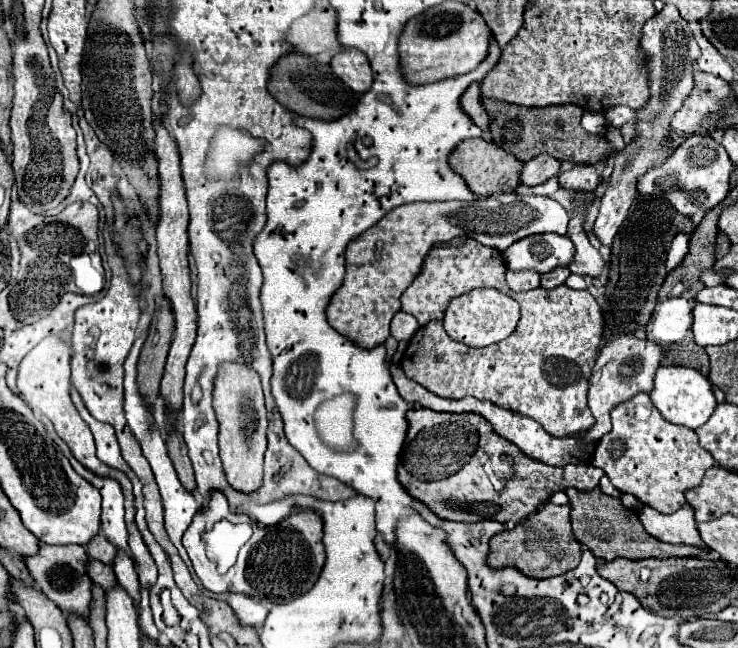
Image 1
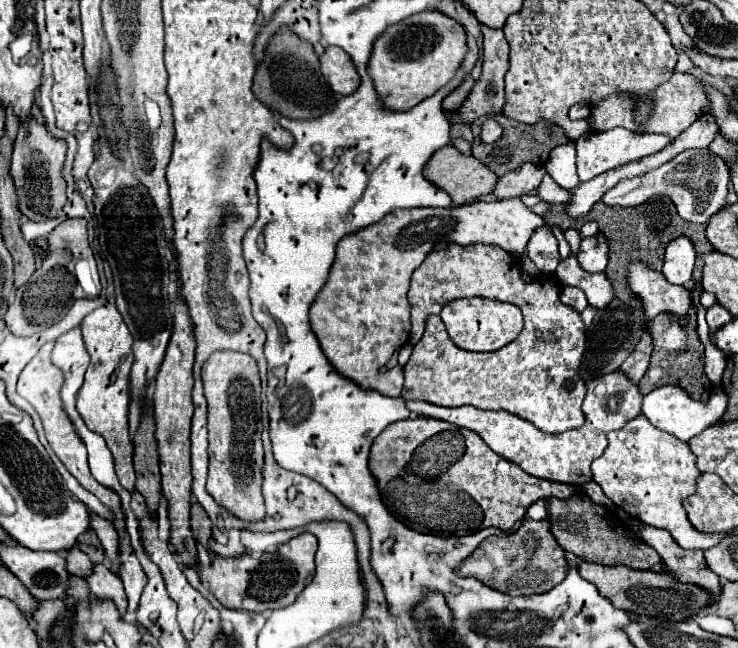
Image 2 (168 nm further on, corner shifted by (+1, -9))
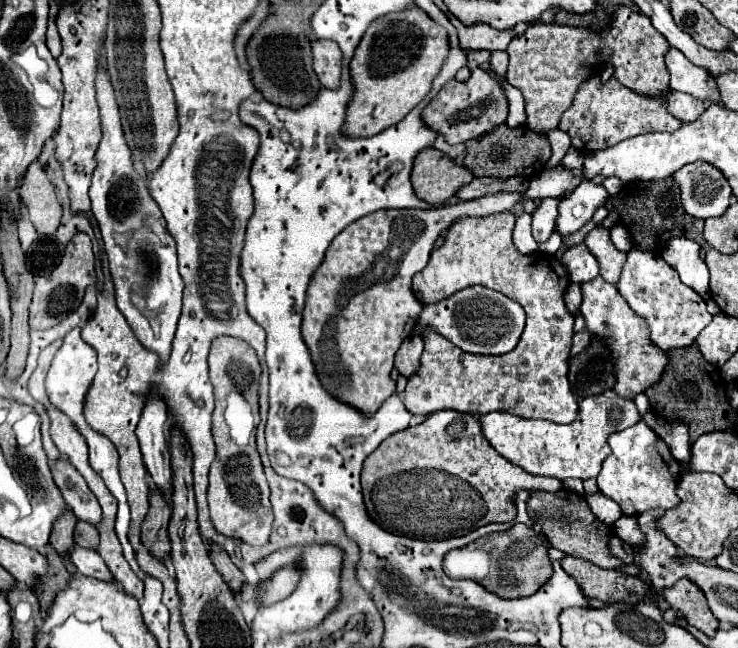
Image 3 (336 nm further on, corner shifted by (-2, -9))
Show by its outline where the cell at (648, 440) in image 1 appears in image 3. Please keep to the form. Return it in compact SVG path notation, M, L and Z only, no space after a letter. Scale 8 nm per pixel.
M638 421L636 425L610 435L608 445L612 453L604 461L596 481L598 489L614 499L624 515L640 515L648 509L672 509L680 503L676 495L680 465L670 457L666 445L660 449L662 439L658 439L658 435L644 421Z

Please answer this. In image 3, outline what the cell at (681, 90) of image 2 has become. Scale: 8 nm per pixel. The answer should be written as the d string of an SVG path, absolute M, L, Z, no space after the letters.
M590 75L586 83L578 87L574 103L562 115L558 129L570 135L572 147L588 153L602 151L604 147L612 147L634 135L652 131L676 131L680 123L682 121L674 119L666 111L666 101L662 97L658 97L658 101L644 99L642 95L630 93L630 89L622 87L614 77L610 77L608 81L600 81L600 75Z

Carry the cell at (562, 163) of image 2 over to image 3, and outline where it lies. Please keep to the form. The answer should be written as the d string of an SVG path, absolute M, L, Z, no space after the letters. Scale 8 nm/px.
M542 199L538 203L536 211L532 213L532 235L538 243L548 241L548 237L552 235L556 215L558 215L558 199Z

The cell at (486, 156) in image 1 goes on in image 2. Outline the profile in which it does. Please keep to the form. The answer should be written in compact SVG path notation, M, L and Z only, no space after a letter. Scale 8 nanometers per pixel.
M447 145L447 147L439 149L431 157L431 163L427 163L427 171L423 171L423 173L427 173L427 179L431 179L437 187L443 187L445 191L449 191L455 205L473 203L473 199L489 195L497 185L497 175L487 165L483 165L473 155L463 155L453 145Z

